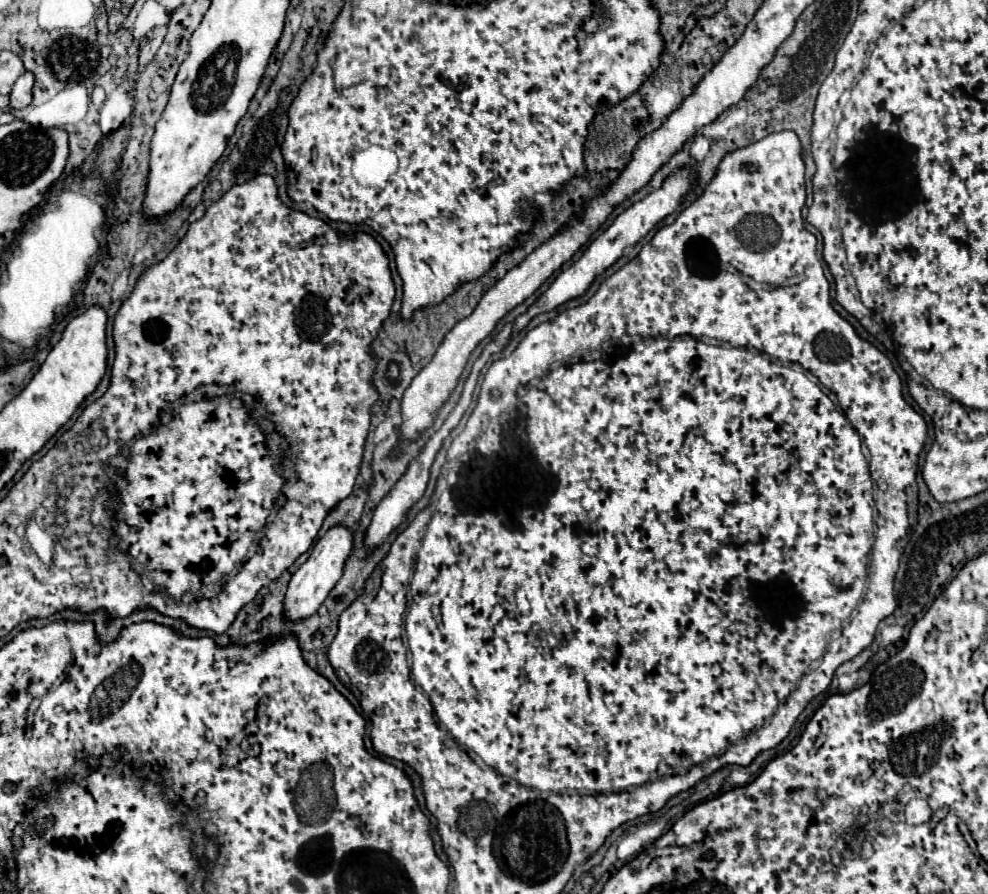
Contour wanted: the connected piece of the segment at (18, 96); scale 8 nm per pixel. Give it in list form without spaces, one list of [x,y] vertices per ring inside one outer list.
[[[25,71],[17,79],[17,83],[13,85],[13,91],[9,95],[13,109],[23,109],[33,101],[33,83],[35,83],[35,75],[29,71]]]

